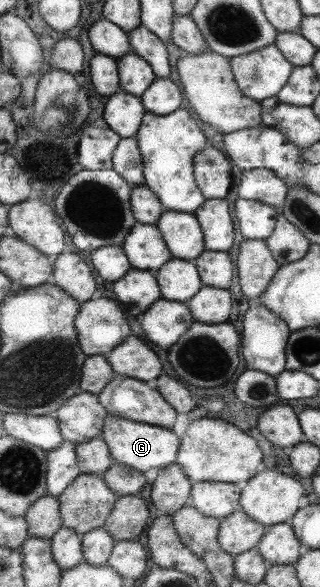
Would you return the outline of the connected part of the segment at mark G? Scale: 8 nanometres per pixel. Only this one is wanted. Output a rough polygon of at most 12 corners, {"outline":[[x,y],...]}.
{"outline":[[106,414],[114,463],[143,473],[176,461],[170,429]]}

